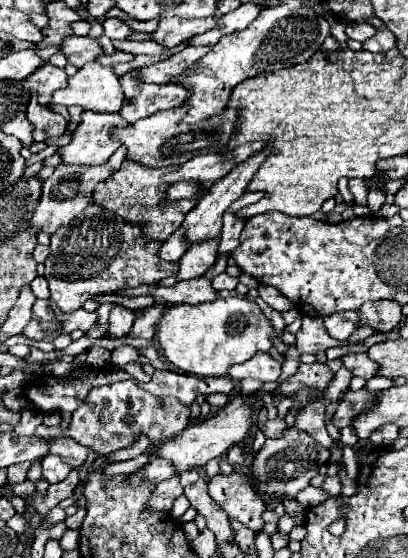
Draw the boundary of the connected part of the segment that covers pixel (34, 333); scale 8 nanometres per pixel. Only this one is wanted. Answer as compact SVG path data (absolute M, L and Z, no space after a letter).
M31 321L31 323L25 327L23 333L25 333L29 339L43 339L43 341L53 341L53 339L55 339L55 335L51 335L51 337L45 335L37 325L39 325L39 321Z

